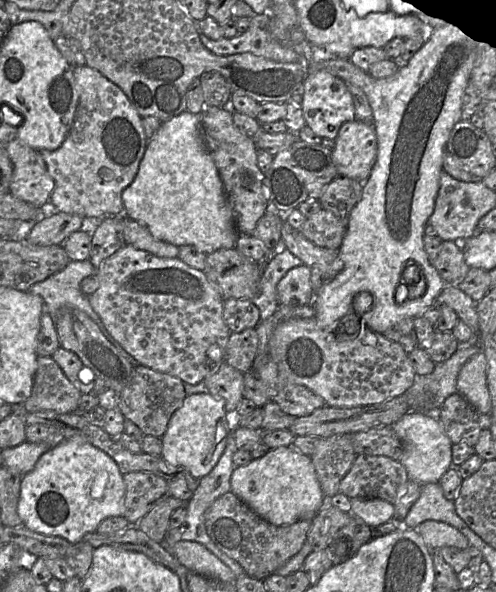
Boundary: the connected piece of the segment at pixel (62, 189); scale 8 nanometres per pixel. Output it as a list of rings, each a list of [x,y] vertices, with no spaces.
[[[74,67],[74,80],[79,100],[72,127],[59,148],[39,151],[54,181],[49,202],[56,212],[84,218],[121,216],[122,192],[136,177],[148,142],[142,117],[126,94],[96,69]]]

